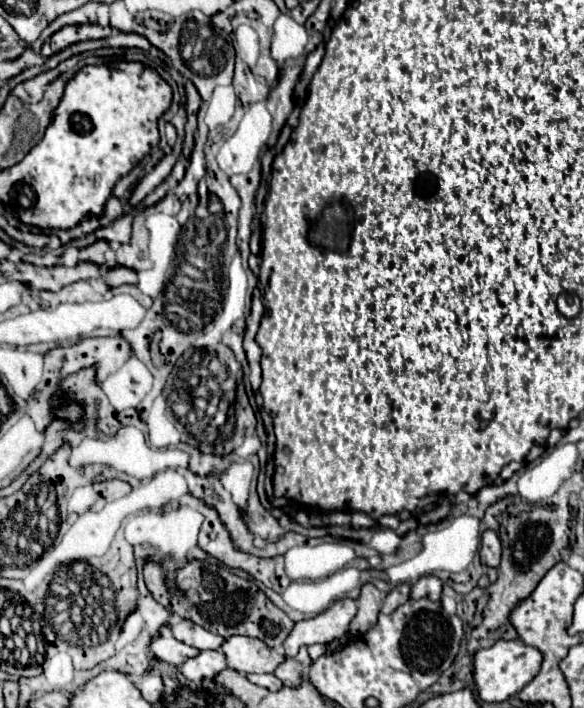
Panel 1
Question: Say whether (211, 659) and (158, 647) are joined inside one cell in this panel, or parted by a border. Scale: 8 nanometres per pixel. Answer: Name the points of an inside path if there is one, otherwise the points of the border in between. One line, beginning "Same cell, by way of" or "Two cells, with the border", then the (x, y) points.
Two cells, with the border (177, 667), (178, 665), (181, 665), (183, 662), (185, 662), (185, 660), (197, 656), (197, 654), (200, 651)

